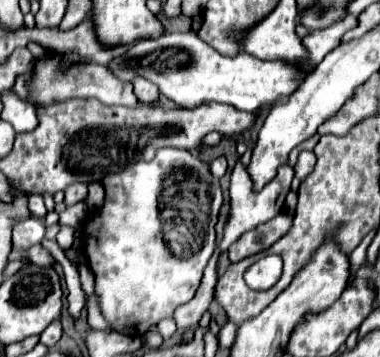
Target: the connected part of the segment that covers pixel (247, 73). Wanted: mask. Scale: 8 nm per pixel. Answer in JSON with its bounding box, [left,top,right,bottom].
[109,16,357,112]

